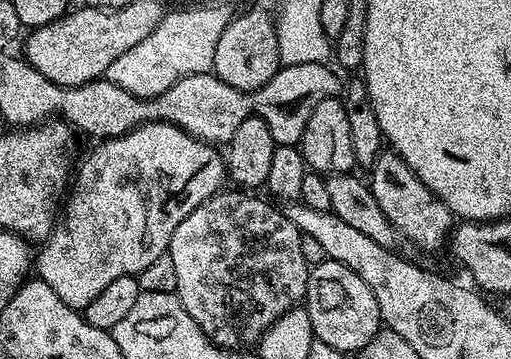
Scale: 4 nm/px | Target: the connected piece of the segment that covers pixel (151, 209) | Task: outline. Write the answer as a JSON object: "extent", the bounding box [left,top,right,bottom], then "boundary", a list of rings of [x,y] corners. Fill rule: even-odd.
{"extent":[36,122,228,312],"boundary":[[[146,122],[118,138],[107,138],[99,141],[96,146],[98,147],[83,160],[82,167],[80,167],[81,162],[77,167],[72,189],[65,199],[64,209],[55,225],[54,233],[39,249],[43,250],[39,254],[37,251],[36,254],[37,277],[41,278],[44,284],[51,286],[56,292],[56,296],[60,296],[60,300],[64,300],[64,304],[68,304],[68,308],[79,312],[85,311],[86,306],[92,304],[92,300],[96,300],[96,296],[100,296],[100,292],[104,292],[104,288],[108,288],[108,284],[112,284],[112,280],[129,274],[141,275],[142,271],[146,270],[149,265],[159,260],[162,254],[167,253],[172,240],[172,232],[176,232],[176,228],[180,228],[180,220],[184,220],[184,216],[188,216],[188,212],[200,208],[200,204],[204,204],[204,200],[208,200],[213,194],[219,193],[223,189],[222,181],[225,183],[228,178],[226,160],[223,151],[217,145],[194,138],[187,131],[168,122]]]}

